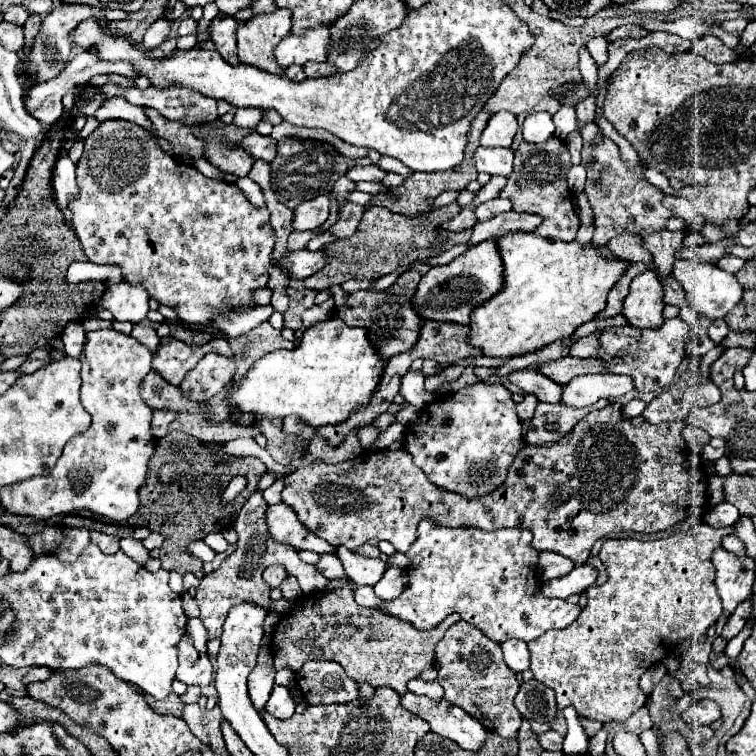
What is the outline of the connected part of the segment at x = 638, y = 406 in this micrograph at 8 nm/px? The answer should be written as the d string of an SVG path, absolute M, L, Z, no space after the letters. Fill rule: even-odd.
M632 400L632 402L628 402L626 406L622 406L622 412L620 412L620 414L622 414L624 420L630 420L630 418L640 416L644 408L646 408L646 404L644 404L642 400Z

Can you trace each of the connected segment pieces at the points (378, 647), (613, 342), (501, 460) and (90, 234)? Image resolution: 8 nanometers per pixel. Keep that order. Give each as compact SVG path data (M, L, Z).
M348 586L298 598L288 618L290 622L278 622L272 634L276 670L290 668L298 672L308 660L334 660L352 680L368 682L374 688L388 686L398 694L404 694L406 682L420 676L434 662L436 644L452 624L460 622L460 616L452 614L432 630L416 630L390 614L358 606Z
M682 318L664 320L664 324L656 330L632 328L630 324L606 328L604 332L598 334L600 350L594 358L602 360L610 374L630 376L638 392L658 392L666 388L674 378L682 362L682 354L686 352L686 336L688 336L688 322L684 322Z
M478 382L458 392L438 396L404 432L404 448L428 480L464 498L480 498L500 488L514 456L524 446L516 404L510 390L502 384L488 386Z
M106 120L98 126L96 132L92 132L92 136L86 140L84 146L84 154L76 166L76 176L78 176L78 186L80 186L80 198L76 198L74 202L70 202L68 210L72 212L72 228L76 230L76 236L82 242L84 254L90 258L90 262L94 264L116 264L122 268L124 280L130 284L142 284L150 296L154 296L160 304L166 304L170 308L176 310L178 320L186 322L186 324L210 324L214 316L218 314L228 314L232 310L248 310L254 308L254 292L258 288L264 288L268 282L268 266L270 266L270 254L274 250L274 230L270 226L270 212L266 206L256 208L248 202L248 198L244 196L244 192L236 186L236 184L228 184L228 182L220 182L220 180L212 180L206 178L204 174L200 174L194 166L190 164L178 164L172 156L168 156L166 152L160 150L158 140L152 138L150 132L146 132L144 128L126 122L126 120Z

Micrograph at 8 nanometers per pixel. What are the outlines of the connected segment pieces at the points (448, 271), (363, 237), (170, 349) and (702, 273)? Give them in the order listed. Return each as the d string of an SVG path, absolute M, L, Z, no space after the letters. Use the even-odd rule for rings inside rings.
M484 240L476 246L470 246L464 254L456 256L446 266L430 268L414 296L412 296L412 308L422 320L436 320L436 322L456 322L456 324L470 324L470 312L480 306L484 300L492 298L496 292L500 292L502 284L502 260L496 252L494 240Z
M452 202L448 206L442 206L440 210L430 210L418 216L404 216L404 214L390 212L384 206L372 206L362 216L356 236L350 236L348 240L336 240L334 244L324 248L328 252L328 264L320 272L312 274L312 278L306 278L304 286L322 292L326 288L332 288L334 284L344 284L348 280L376 280L378 276L390 274L398 266L436 256L446 248L450 248L450 246L440 246L440 248L432 246L436 238L436 230L442 222L452 220L458 212L460 212L458 202Z
M168 336L162 338L160 348L152 352L152 370L158 372L168 384L178 386L180 380L186 376L186 372L192 370L198 364L198 360L210 352L232 356L232 350L224 338L212 338L204 346L188 346Z
M676 260L672 276L684 286L686 292L686 300L696 306L704 316L708 316L710 320L716 318L724 318L740 300L740 296L744 294L736 276L720 270L716 264L708 264L708 262L700 262L700 260Z

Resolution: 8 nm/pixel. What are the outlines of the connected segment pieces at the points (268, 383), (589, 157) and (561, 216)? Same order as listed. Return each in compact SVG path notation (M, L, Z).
M332 316L324 322L312 324L302 336L302 344L294 350L274 350L260 358L254 368L246 374L240 384L234 384L228 392L228 406L240 412L268 414L276 418L286 418L290 414L300 416L306 424L318 426L336 426L350 418L356 408L368 406L374 392L378 390L380 378L388 362L376 352L376 346L368 342L366 328L350 328L340 318Z
M586 124L582 128L582 138L582 164L588 170L584 192L596 214L596 230L592 240L600 246L606 246L616 234L624 230L636 236L644 232L664 230L666 222L674 216L674 212L662 204L664 192L644 178L644 170L640 166L628 168L620 158L620 148L616 146L616 142L602 136L596 124Z
M550 138L542 144L524 142L514 154L516 154L514 172L512 176L508 176L508 182L500 192L500 196L510 198L514 202L516 212L544 216L544 224L540 224L540 228L534 230L538 236L572 242L578 232L578 216L574 212L572 192L566 186L566 174L572 166L566 144L558 138Z

